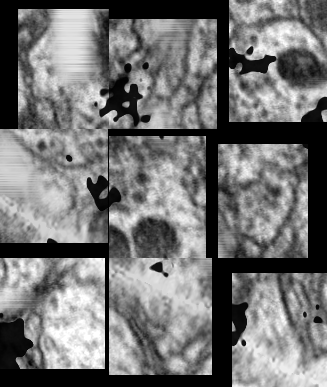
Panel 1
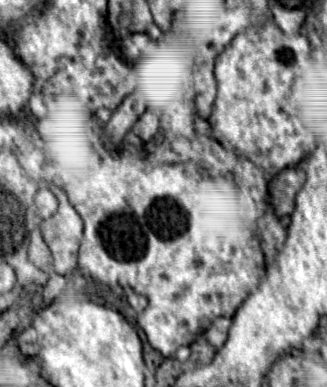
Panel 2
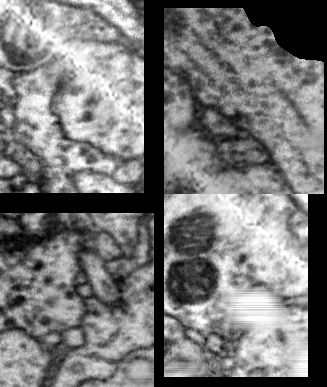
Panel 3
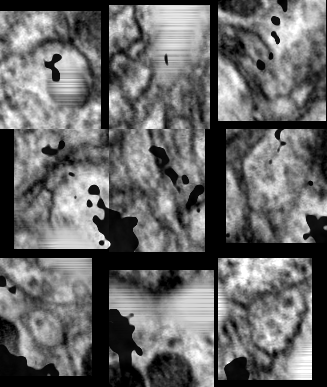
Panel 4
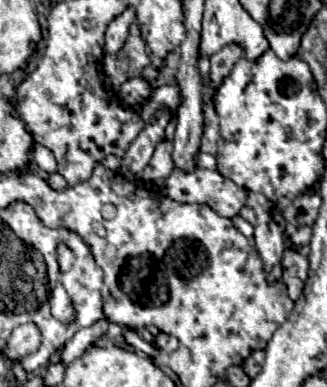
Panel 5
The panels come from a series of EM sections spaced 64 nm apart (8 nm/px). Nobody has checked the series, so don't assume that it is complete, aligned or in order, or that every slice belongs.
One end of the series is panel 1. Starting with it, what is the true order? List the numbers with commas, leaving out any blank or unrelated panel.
1, 4, 5, 2, 3

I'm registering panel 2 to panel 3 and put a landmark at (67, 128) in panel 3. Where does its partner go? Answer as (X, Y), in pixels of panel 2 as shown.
(223, 59)

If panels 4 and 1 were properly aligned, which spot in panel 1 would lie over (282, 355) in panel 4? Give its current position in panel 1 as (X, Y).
(271, 245)

